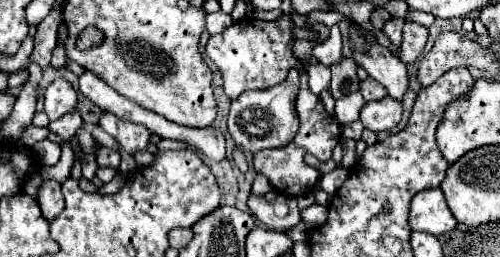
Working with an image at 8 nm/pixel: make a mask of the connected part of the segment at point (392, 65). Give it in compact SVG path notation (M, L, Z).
M351 27L351 39L355 45L355 59L357 65L365 67L367 73L377 79L393 97L395 101L403 101L403 95L409 89L409 75L405 63L399 63L399 57L393 55L389 49L381 47L379 43L367 45L365 39L359 35L357 27Z

